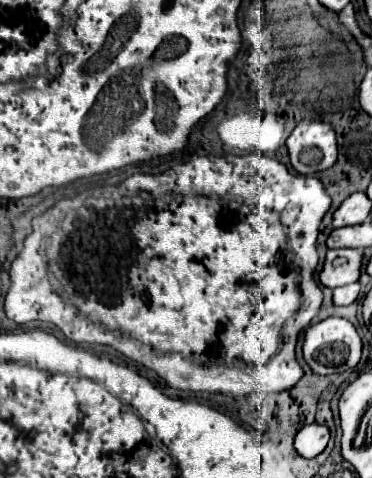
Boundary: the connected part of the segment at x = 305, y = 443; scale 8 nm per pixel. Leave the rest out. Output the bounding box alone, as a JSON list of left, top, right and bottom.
[294,423,330,457]

